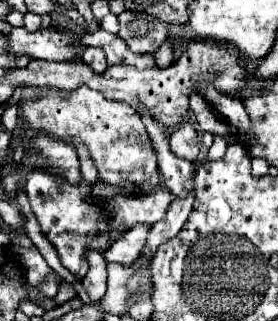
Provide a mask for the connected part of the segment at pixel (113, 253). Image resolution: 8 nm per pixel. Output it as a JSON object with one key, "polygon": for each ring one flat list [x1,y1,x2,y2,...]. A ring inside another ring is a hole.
{"polygon":[[147,224,133,226,123,238,113,242,109,252,105,252,105,260,117,262,117,264,123,264,123,266,131,266,133,260,137,260,139,252,143,250,149,230,151,230,151,226,147,226]]}

